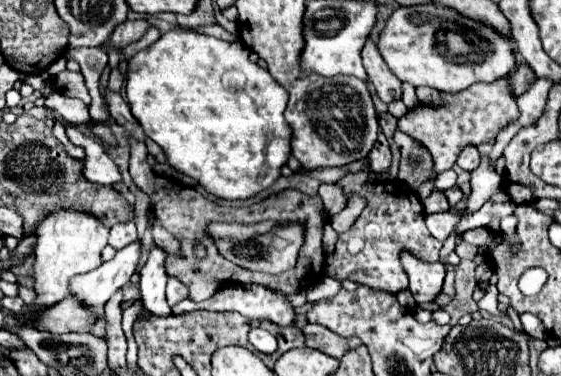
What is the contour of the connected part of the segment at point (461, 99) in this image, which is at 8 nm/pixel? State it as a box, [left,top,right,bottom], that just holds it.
[399,79,517,201]

